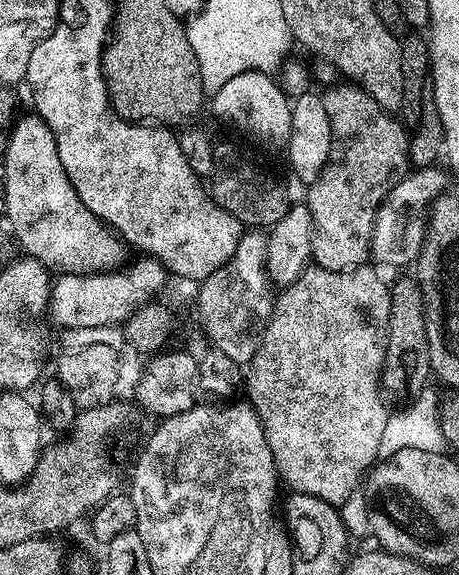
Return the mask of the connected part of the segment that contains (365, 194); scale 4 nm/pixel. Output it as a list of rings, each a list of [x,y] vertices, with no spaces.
[[[352,83],[343,84],[323,94],[326,115],[330,115],[332,146],[322,175],[306,189],[306,204],[312,216],[312,261],[331,273],[361,268],[367,262],[364,260],[372,257],[376,213],[388,192],[410,172],[409,130],[393,114],[378,107],[376,100],[363,89]]]

